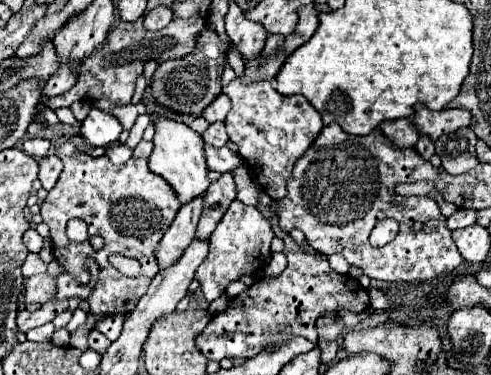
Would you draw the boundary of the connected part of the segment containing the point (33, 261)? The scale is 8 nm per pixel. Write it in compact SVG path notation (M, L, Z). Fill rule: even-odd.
M28 254L26 262L24 262L24 268L22 268L22 274L24 274L26 278L30 278L30 276L34 276L34 274L42 274L42 272L46 272L46 270L48 270L48 266L46 266L46 262L42 262L40 256L36 256L36 254Z

